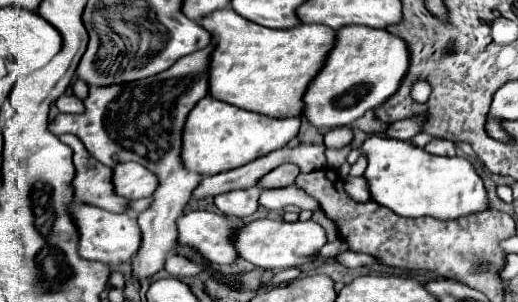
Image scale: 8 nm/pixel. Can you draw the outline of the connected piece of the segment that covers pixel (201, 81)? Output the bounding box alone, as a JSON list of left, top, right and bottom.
[48,44,212,280]

